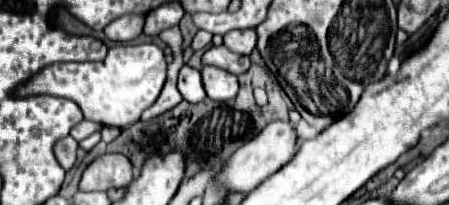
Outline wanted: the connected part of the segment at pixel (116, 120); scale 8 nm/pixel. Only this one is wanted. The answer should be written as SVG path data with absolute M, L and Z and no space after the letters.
M156 44L118 45L108 51L108 57L102 63L54 63L40 69L40 73L32 75L30 81L24 81L20 87L16 87L16 97L66 97L78 103L86 119L122 129L136 123L142 111L158 99L166 75L164 50Z

